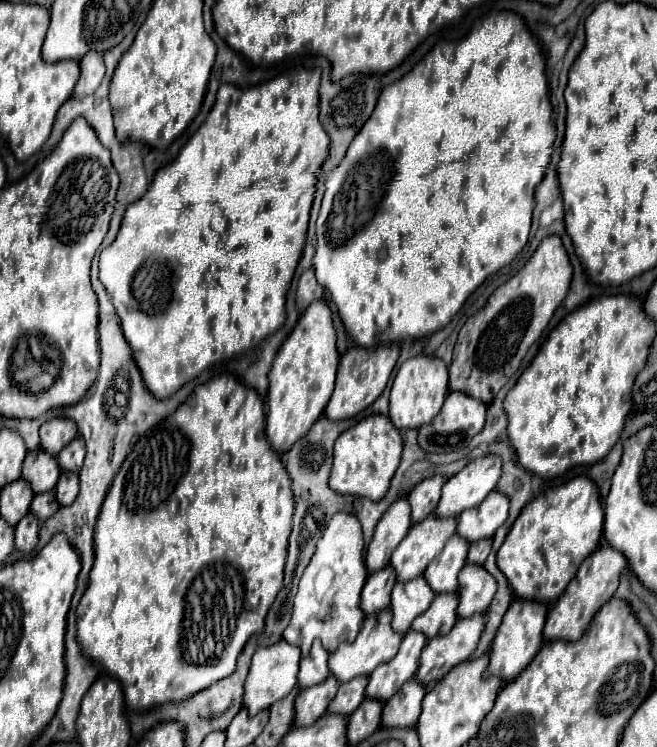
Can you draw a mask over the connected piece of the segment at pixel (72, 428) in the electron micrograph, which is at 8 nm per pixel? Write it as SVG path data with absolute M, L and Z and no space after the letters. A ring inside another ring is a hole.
M55 417L41 425L41 449L57 457L57 453L77 437L77 425L71 419Z

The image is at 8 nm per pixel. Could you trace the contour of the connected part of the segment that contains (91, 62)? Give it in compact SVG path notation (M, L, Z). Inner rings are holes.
M87 53L87 57L83 57L79 61L81 65L81 77L75 85L73 95L75 97L87 97L91 93L95 93L95 89L99 87L103 75L105 75L105 63L103 57L99 53Z

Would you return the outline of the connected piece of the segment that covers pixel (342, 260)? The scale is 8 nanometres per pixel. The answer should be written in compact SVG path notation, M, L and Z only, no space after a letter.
M511 11L495 13L487 17L481 25L473 27L471 33L457 43L443 43L431 49L421 63L417 63L407 75L395 81L391 87L383 89L379 105L371 115L371 121L363 125L359 137L351 141L343 161L327 173L325 195L317 219L317 251L313 257L313 267L317 281L329 291L333 303L337 305L339 317L345 325L349 337L359 347L371 347L381 343L393 343L401 339L421 339L451 323L453 315L461 309L465 299L495 271L507 265L527 243L531 217L535 207L535 187L545 175L549 163L555 125L551 119L551 103L545 79L545 57L535 47L535 35L527 29L523 19Z

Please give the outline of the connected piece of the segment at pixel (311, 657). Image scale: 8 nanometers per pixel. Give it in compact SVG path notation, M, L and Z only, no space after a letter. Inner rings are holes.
M315 641L311 653L301 659L301 669L299 669L299 687L301 689L313 687L329 677L331 671L327 667L327 657L329 657L329 653L323 649L323 645L319 645L319 641Z

